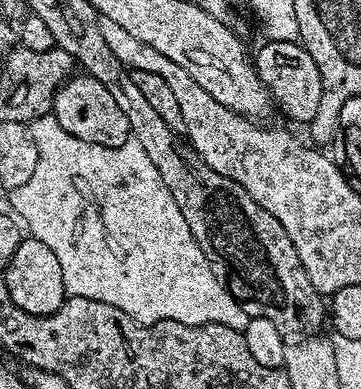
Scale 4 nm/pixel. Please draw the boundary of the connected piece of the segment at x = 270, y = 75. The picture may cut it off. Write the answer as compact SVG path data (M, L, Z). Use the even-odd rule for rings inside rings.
M267 41L264 44L253 55L257 77L261 77L278 110L280 107L295 123L310 125L313 117L317 117L317 108L321 101L321 73L317 69L317 61L309 57L309 53L298 41Z

